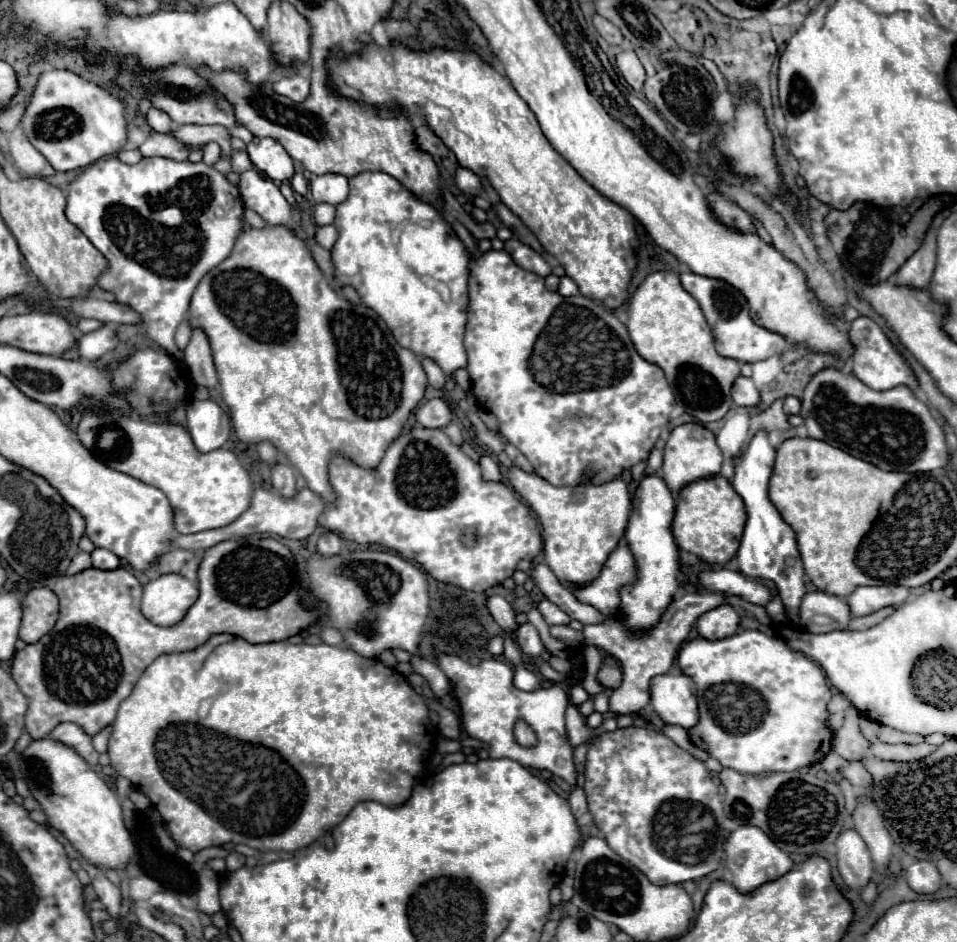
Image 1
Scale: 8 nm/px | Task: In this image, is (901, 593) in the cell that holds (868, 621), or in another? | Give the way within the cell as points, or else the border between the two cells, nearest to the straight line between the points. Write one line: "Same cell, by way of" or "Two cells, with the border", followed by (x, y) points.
Two cells, with the border (852, 618), (863, 617), (864, 615), (871, 615), (872, 613), (875, 613), (876, 611), (883, 609), (884, 607), (897, 606)

